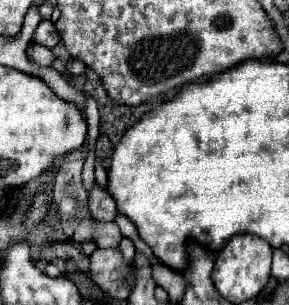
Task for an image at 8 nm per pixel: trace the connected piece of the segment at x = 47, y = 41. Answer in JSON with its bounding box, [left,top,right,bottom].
[34,20,60,48]

